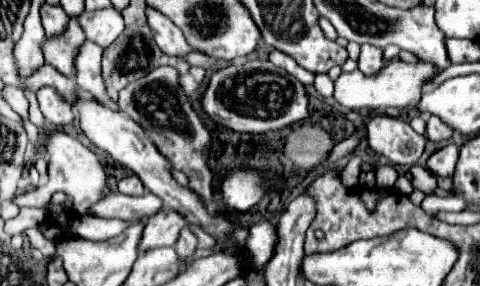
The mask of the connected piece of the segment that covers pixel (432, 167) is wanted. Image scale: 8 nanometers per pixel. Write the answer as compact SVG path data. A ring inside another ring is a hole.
M446 144L438 152L434 152L428 160L428 170L436 176L452 176L456 170L460 148L456 144Z

